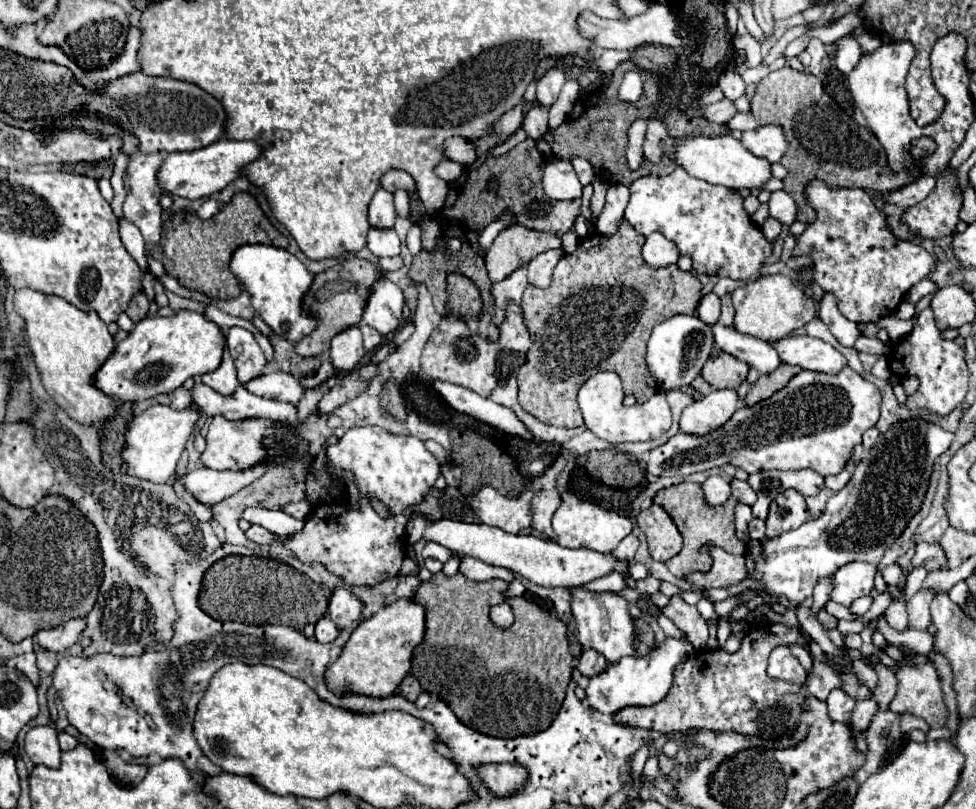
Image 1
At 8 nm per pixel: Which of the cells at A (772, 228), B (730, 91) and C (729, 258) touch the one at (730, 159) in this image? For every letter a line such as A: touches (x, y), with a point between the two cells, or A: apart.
A: apart
B: apart
C: touches (704, 179)

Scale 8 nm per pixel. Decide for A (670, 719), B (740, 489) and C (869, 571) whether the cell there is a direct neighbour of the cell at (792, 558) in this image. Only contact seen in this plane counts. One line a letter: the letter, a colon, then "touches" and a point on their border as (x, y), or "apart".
A: touches (786, 625)
B: touches (744, 503)
C: touches (853, 561)

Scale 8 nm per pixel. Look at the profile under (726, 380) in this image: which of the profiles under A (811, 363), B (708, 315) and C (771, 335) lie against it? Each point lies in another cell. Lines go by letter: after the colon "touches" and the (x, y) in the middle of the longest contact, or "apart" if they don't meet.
A: apart
B: apart
C: apart

